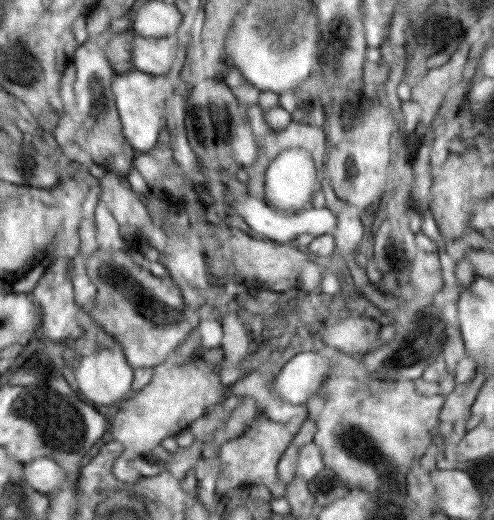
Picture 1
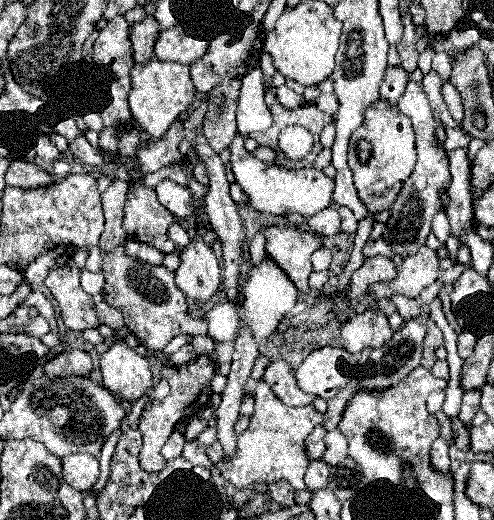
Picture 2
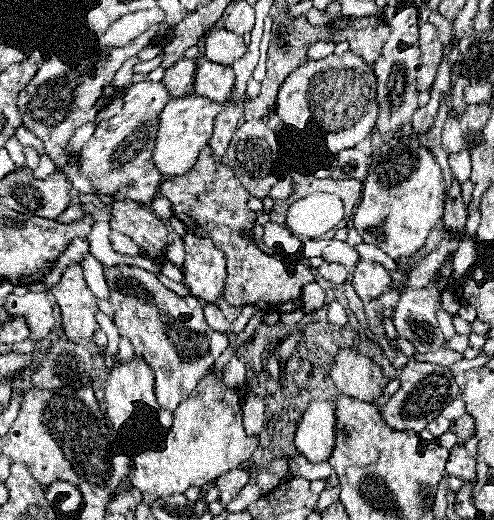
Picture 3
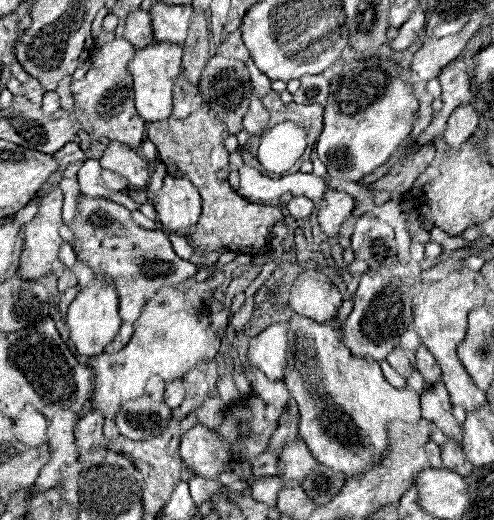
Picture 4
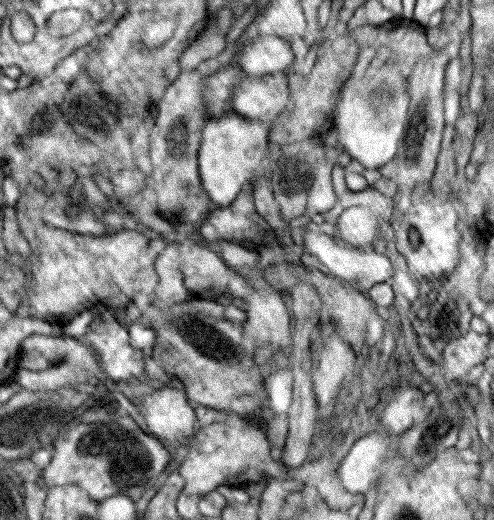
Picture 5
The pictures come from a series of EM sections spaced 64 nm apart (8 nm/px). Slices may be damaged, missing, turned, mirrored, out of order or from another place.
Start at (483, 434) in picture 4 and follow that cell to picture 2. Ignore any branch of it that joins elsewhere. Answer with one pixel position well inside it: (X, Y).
(485, 439)

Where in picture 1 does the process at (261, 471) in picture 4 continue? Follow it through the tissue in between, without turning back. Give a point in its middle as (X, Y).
(287, 466)

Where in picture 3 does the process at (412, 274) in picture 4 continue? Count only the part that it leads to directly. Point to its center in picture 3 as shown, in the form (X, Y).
(445, 358)

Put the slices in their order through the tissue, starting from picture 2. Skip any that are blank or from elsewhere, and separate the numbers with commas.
2, 5, 1, 3, 4

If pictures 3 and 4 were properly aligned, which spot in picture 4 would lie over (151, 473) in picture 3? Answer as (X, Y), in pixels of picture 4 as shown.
(116, 382)

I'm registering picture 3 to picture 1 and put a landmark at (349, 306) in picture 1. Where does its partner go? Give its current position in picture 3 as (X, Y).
(359, 349)

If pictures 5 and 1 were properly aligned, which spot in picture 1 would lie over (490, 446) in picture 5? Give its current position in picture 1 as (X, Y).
(457, 376)

